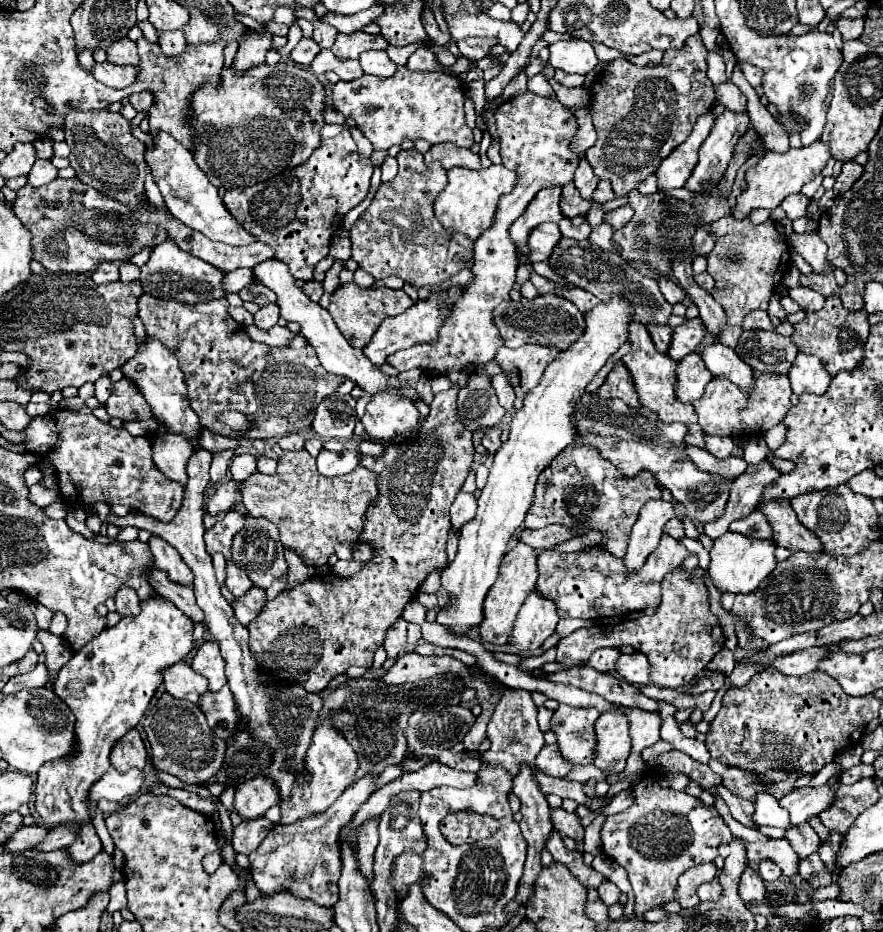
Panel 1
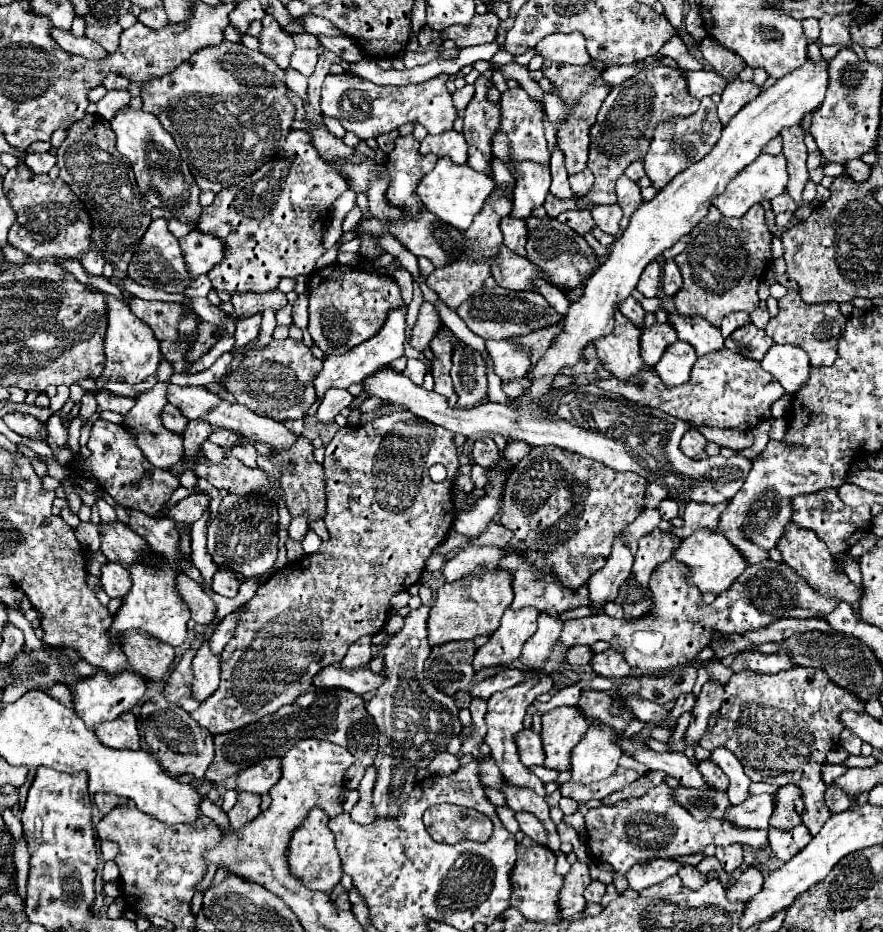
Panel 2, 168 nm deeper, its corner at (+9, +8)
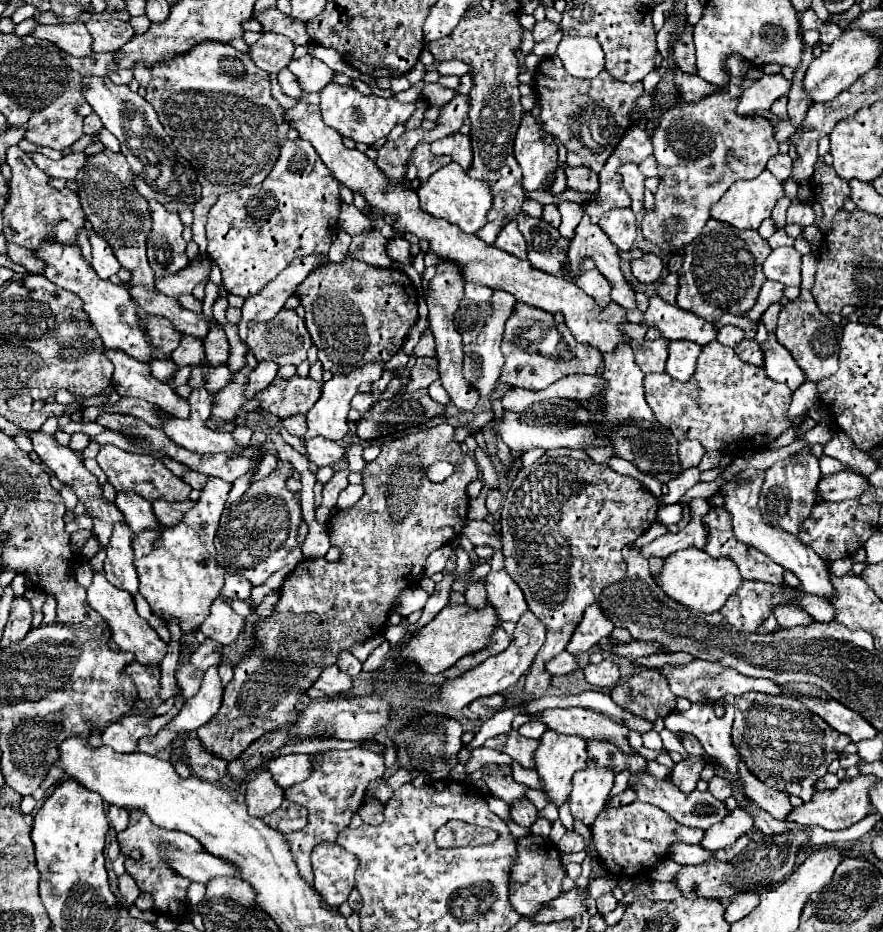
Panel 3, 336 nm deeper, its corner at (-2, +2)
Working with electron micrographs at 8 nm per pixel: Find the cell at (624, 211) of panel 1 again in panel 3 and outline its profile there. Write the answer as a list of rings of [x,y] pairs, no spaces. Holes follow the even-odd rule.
[[[612,209],[608,213],[604,213],[604,217],[598,223],[602,227],[602,231],[610,237],[610,241],[622,249],[628,251],[634,245],[636,239],[636,217],[632,213],[632,209]]]

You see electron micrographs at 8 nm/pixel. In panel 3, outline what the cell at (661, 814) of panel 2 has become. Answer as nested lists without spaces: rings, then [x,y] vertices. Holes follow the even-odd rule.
[[[634,801],[618,809],[600,811],[600,817],[596,817],[596,821],[592,823],[592,833],[600,861],[614,877],[636,877],[644,871],[650,871],[658,861],[662,861],[668,855],[670,845],[700,845],[700,841],[704,839],[702,829],[688,829],[686,825],[672,821],[672,817],[668,817],[668,813],[664,813],[662,809],[656,809],[642,801]]]

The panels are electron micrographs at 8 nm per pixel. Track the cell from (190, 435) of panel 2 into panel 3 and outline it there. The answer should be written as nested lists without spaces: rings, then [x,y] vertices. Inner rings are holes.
[[[246,353],[246,365],[232,373],[232,383],[226,385],[224,389],[220,389],[216,395],[214,395],[214,405],[212,405],[212,413],[210,417],[212,419],[222,419],[222,421],[232,421],[240,407],[246,403],[246,387],[248,387],[248,375],[256,369],[258,361],[252,357],[252,353]]]

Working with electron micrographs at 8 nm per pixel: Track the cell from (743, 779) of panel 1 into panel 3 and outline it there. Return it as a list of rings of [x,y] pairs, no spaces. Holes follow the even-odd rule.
[[[712,777],[708,791],[710,791],[716,799],[720,799],[720,801],[726,801],[728,797],[732,797],[732,785],[730,785],[730,781],[724,781],[722,777]]]

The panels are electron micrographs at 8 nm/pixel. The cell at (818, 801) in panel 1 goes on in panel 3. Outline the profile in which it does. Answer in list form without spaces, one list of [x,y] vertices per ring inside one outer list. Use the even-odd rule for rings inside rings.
[[[736,807],[728,817],[724,817],[724,821],[712,825],[712,829],[706,831],[706,835],[704,835],[700,845],[704,849],[718,851],[722,847],[732,845],[744,833],[752,833],[752,831],[756,831],[754,817],[750,813],[746,813],[744,809]]]

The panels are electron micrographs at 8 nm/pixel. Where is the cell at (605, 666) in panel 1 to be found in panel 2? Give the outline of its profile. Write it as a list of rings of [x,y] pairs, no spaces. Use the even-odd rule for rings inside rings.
[[[573,645],[573,647],[567,649],[563,661],[573,665],[573,667],[579,667],[579,665],[587,665],[591,657],[593,657],[591,647],[587,647],[587,645]]]

